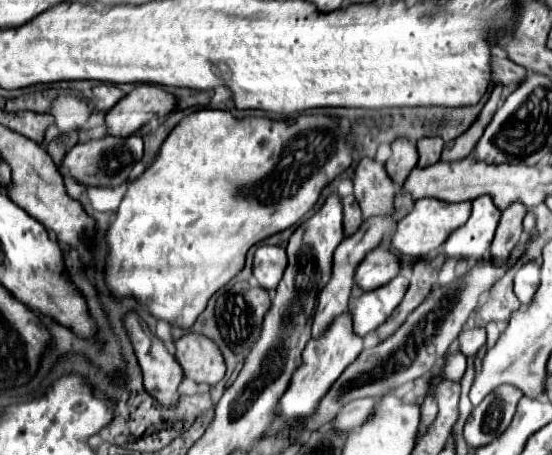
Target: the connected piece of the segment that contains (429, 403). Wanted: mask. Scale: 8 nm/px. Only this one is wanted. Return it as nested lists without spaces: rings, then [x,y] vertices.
[[[433,392],[425,398],[423,406],[421,406],[421,424],[419,424],[419,436],[423,436],[427,432],[427,428],[433,424],[437,416],[437,400],[433,396]]]

